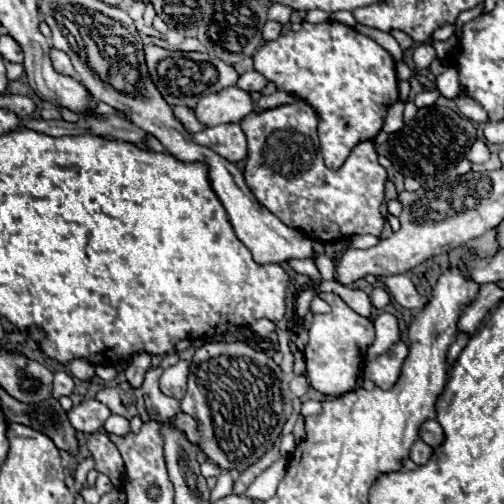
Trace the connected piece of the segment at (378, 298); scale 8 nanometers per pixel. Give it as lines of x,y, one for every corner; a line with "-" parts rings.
375,288
370,294
370,301
375,308
383,309
389,304
390,295
388,291
383,288

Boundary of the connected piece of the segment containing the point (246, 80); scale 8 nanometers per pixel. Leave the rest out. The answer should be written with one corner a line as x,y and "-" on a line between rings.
252,70
252,72
242,74
236,86
238,86
238,88
242,88
242,90
246,90
246,92
260,92
266,84
268,84
268,82
266,82
266,78
264,78
260,72

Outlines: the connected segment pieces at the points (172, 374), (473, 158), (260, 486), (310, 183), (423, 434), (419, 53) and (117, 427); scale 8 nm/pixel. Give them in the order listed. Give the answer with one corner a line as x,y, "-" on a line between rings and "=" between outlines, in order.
178,360
174,366
164,370
160,378
160,390
166,396
182,400
186,394
186,378
188,378
188,362
=
482,140
474,142
468,152
468,160
470,162
486,162
488,158
490,158
490,148
486,146
486,142
482,142
=
280,458
278,462
274,462
268,470
264,470
252,482
252,486
244,492
244,496
250,498
250,500
268,500
268,498
272,498
272,494
276,494
276,486
280,484
280,480
286,474
286,468
288,468
288,460
=
306,102
282,104
262,112
252,112
242,118
240,126
248,138
248,160
244,168
248,188
252,190
252,194
256,194
258,202
262,206
268,206
268,210
272,210
272,214
276,214
286,226
296,226
320,242
342,240
356,234
380,236
384,226
380,204
384,200
384,184
388,176
378,162
378,154
372,142
360,142
338,170
330,170
324,166
320,154
316,124
316,112
=
426,420
426,422
420,426
418,436
420,436
420,440
424,440
424,442
430,444
432,448
436,448
436,446
442,442
444,432
442,432
442,428
440,428
440,424
438,424
436,420
=
431,42
422,43
414,48
414,64
417,70
426,70
434,58
436,58
436,50
=
112,414
112,416
106,420
106,424
104,424
104,430
106,430
108,434
126,436
126,434
130,432
130,422
128,422
126,418
122,418
122,416
116,416
116,414

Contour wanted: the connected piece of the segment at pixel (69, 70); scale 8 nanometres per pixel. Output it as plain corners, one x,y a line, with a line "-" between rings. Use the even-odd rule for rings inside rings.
52,50
52,52
50,52
50,60
52,60
52,66
54,66
56,72
66,74
66,76
74,76
74,78
76,78
76,70
72,68
72,62
70,62
70,58
68,58
66,52

